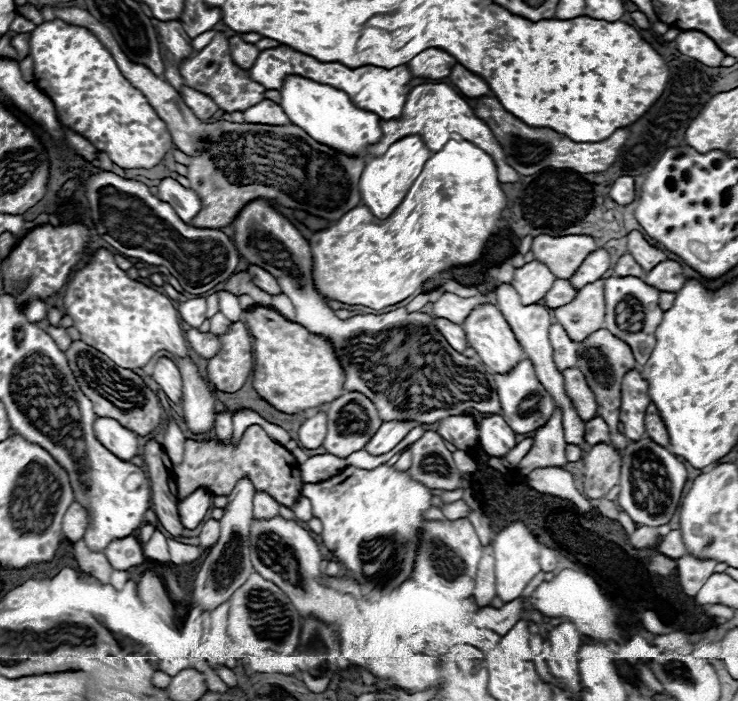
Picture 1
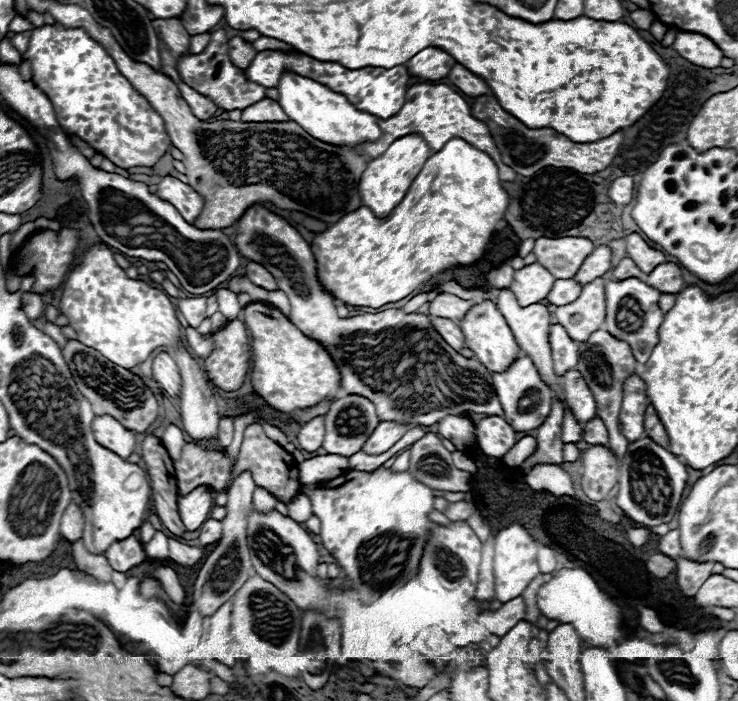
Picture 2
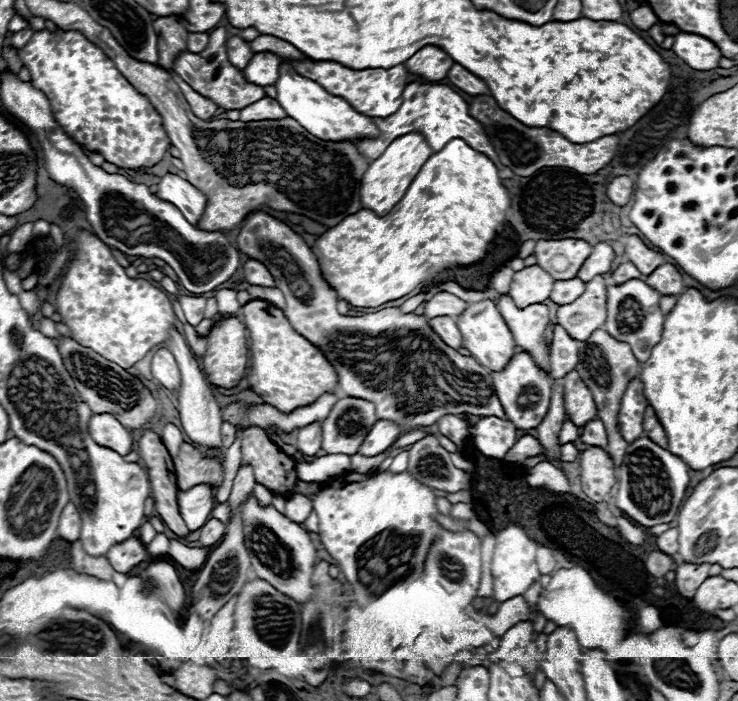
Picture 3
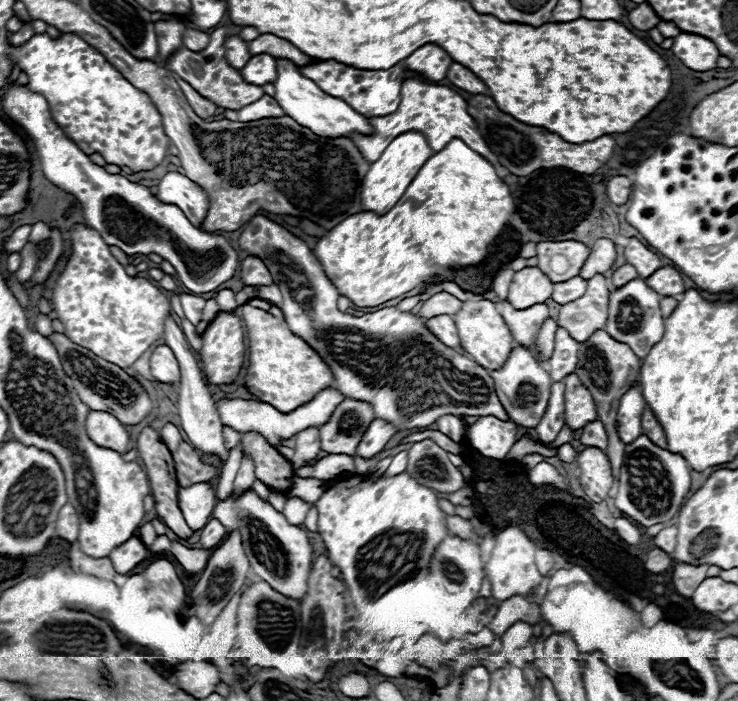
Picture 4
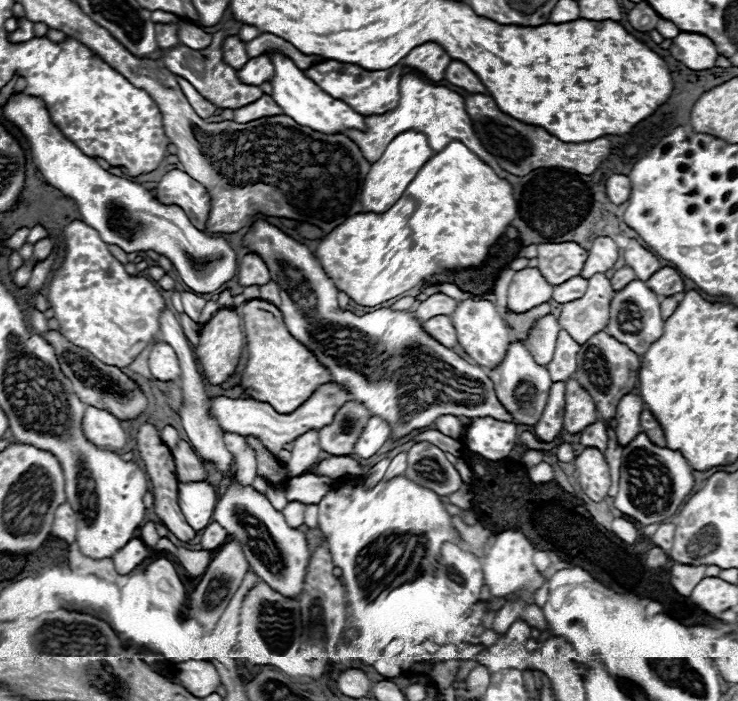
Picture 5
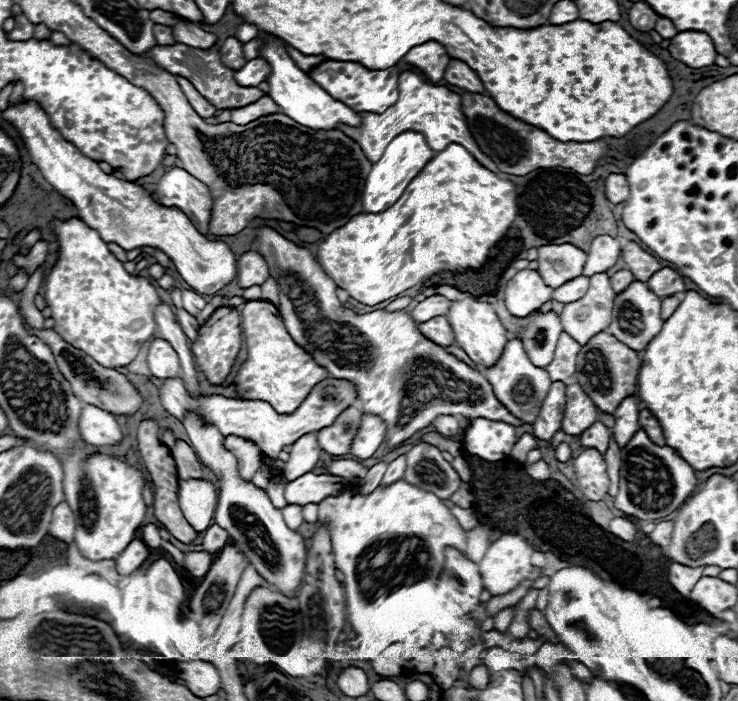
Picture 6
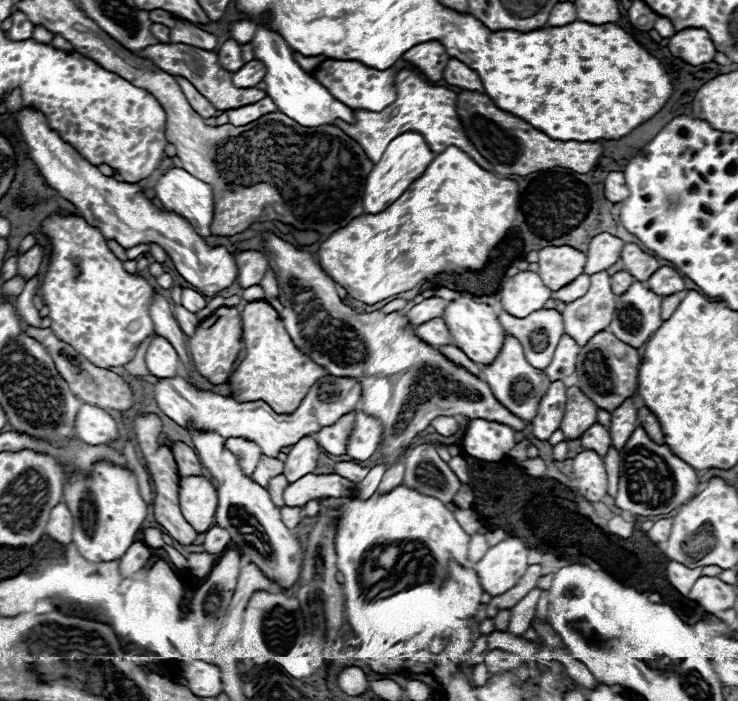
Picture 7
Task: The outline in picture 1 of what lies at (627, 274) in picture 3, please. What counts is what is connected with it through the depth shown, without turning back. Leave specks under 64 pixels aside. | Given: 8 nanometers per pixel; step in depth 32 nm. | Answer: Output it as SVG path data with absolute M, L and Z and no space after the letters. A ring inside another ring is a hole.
M628 252L620 256L620 260L616 264L616 274L634 274L634 276L638 276L642 280L646 278L646 272L640 268L640 264Z

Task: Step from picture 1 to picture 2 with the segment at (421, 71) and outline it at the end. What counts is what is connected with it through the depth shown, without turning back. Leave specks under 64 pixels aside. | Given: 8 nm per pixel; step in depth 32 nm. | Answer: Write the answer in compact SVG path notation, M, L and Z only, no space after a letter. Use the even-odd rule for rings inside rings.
M426 48L426 50L418 52L414 58L410 58L410 62L406 62L406 68L414 76L422 76L428 80L440 80L450 74L454 64L456 64L456 60L450 54L446 54L444 50Z

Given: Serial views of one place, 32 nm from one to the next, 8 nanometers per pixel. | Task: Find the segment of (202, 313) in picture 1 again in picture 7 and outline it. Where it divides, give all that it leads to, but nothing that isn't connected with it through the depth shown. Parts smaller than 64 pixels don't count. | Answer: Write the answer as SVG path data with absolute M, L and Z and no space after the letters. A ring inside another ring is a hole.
M184 288L184 290L182 290L182 306L184 306L188 312L196 314L196 312L200 312L200 310L206 306L206 300L204 300L204 296L198 294L196 290Z

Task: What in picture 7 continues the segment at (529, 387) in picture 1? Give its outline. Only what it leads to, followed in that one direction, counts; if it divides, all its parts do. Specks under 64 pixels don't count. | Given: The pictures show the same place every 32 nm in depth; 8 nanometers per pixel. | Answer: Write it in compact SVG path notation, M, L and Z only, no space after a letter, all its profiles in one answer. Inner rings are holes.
M506 336L498 358L490 366L482 366L482 378L486 378L486 382L490 382L490 388L494 390L494 396L498 398L498 402L502 402L502 406L506 406L514 416L518 416L526 422L534 420L540 400L550 386L550 380L544 374L544 370L534 368L526 360L522 344L514 336Z

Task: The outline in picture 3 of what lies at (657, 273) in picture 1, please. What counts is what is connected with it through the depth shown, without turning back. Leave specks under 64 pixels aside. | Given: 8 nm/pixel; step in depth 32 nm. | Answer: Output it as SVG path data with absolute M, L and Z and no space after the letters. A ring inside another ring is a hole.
M662 264L658 266L648 278L646 278L648 286L654 286L654 290L658 290L660 294L680 294L684 290L682 284L682 274L674 264Z

